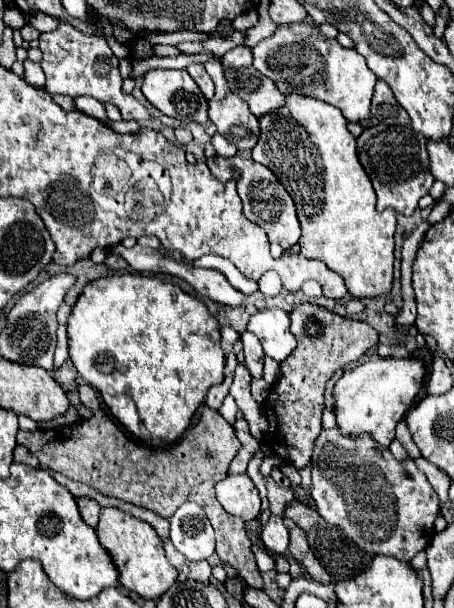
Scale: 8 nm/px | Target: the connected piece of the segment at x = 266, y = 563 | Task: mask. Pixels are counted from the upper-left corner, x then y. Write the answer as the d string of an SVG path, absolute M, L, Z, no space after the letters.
M254 537L254 543L252 543L252 553L254 553L254 559L256 559L256 567L258 567L262 573L274 569L274 559L268 557L262 549L258 549L258 545L256 545L256 537Z

